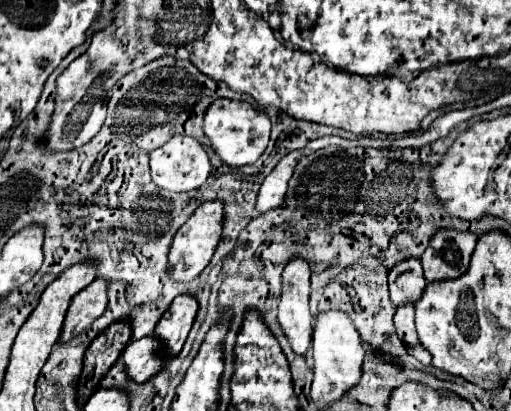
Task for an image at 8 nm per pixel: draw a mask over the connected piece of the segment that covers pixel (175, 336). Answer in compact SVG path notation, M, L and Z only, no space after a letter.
M183 294L171 302L167 312L159 320L155 334L165 342L167 358L173 358L181 352L197 312L199 312L197 298L191 294Z

